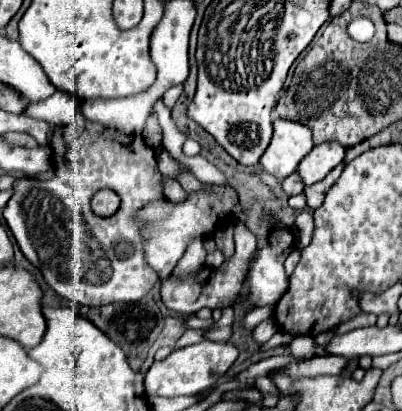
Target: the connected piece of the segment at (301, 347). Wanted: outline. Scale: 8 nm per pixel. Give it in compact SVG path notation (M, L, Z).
M296 337L290 345L292 345L292 355L305 360L312 358L312 355L314 355L314 347L316 347L316 343L314 343L312 337Z

